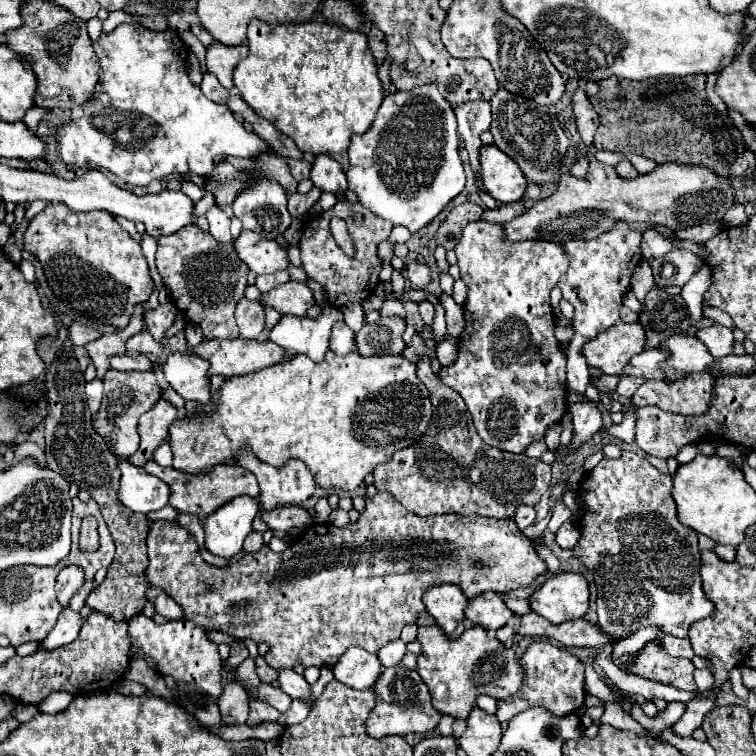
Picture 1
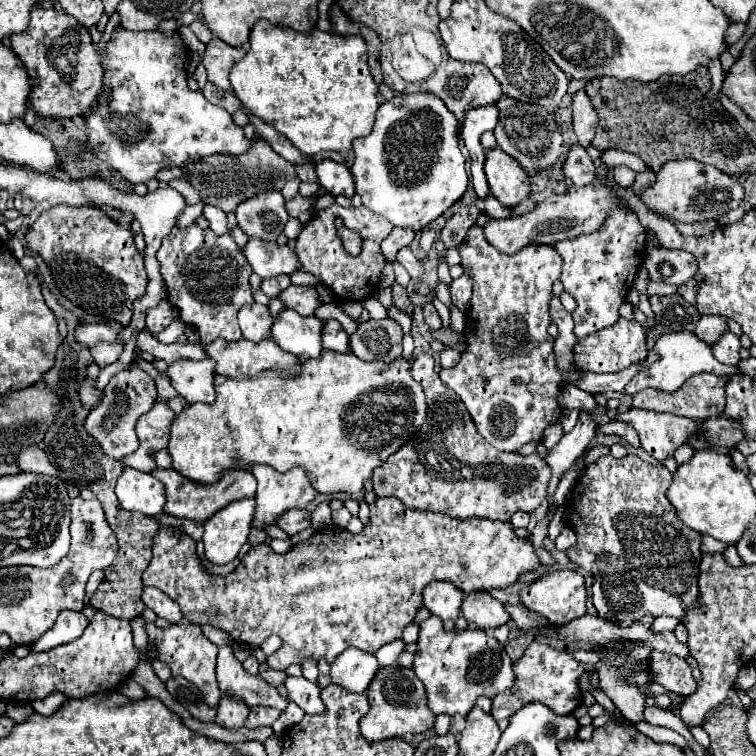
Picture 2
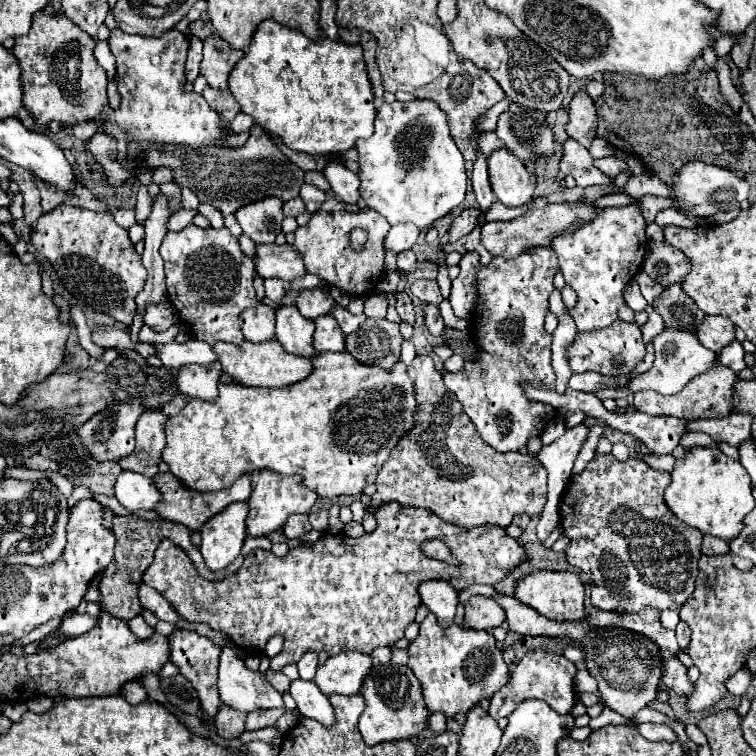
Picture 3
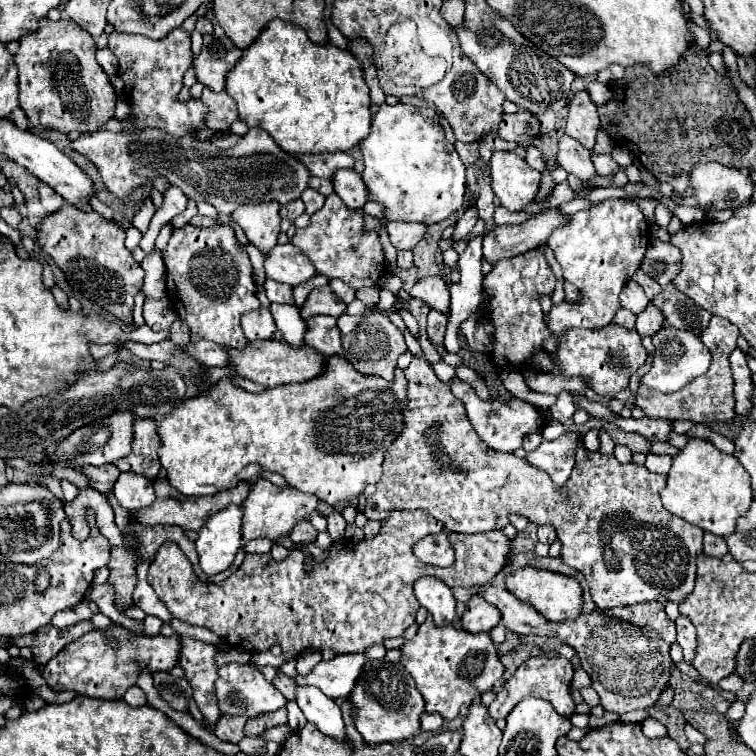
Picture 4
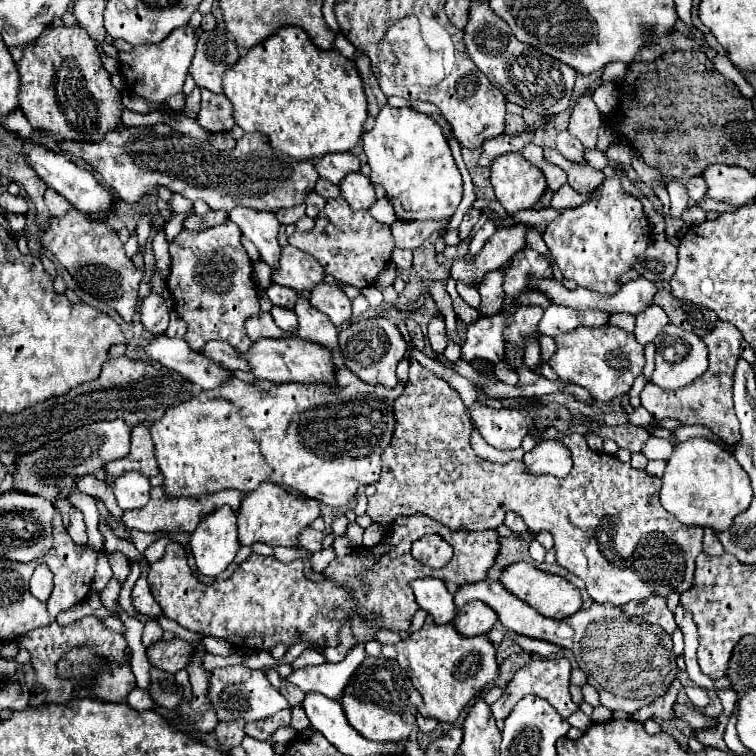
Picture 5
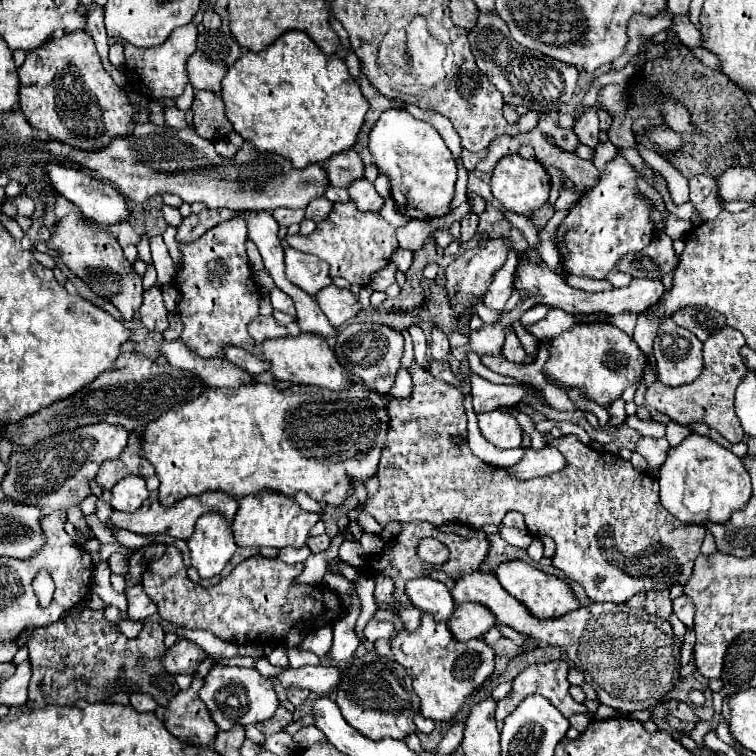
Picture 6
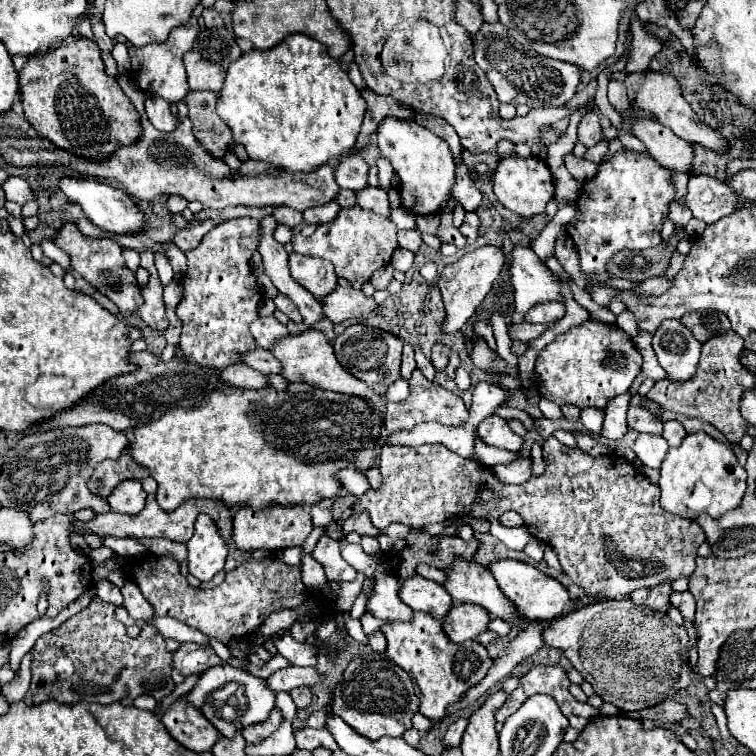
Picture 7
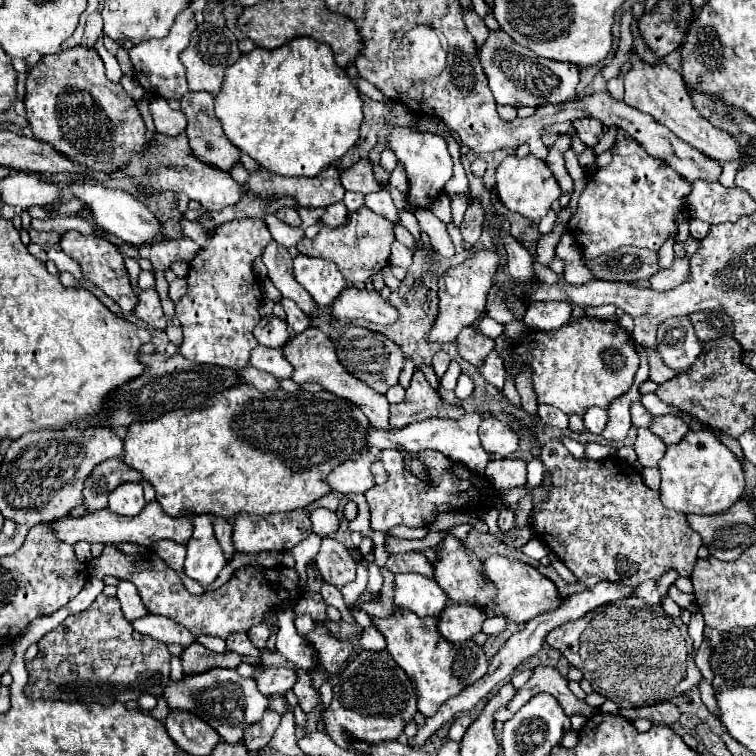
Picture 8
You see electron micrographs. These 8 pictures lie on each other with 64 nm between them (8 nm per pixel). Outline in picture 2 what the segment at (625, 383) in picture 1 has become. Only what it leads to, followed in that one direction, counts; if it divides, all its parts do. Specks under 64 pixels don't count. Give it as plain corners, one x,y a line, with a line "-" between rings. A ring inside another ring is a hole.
672,332
672,334
666,334
666,336
660,336
656,346
654,346
654,352
660,354
660,360
654,362
650,366
650,370
646,372
638,372
638,376
634,376
626,388
624,388
624,394
636,394
640,392
642,388
660,388
660,390
666,390
666,392
674,392
678,386
682,386
690,376
694,374
702,374
702,372
714,372
716,376
730,376
730,374
739,374
738,370
734,366
724,366
720,364
712,352
710,352
710,346
702,340
698,340
698,336
694,332

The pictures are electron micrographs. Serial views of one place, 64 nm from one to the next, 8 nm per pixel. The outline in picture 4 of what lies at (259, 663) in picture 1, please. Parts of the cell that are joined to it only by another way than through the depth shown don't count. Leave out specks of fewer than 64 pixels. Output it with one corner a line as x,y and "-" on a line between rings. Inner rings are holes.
278,672
278,674
274,676
272,684
274,684
288,700
294,700
294,688
296,688
296,682
294,682
292,678
288,678
288,676
284,676
282,672

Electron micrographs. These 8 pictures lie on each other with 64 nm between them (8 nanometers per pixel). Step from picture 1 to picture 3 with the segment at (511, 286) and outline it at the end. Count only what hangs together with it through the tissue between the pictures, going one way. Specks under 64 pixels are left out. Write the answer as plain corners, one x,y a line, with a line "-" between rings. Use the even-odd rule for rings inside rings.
530,248
512,260
494,256
490,264
480,264
476,310
468,318
478,358
466,360
464,370
442,376
446,388
456,394
482,440
498,452
520,450
530,438
542,434
552,414
558,414
554,406
530,400
524,392
528,384
556,390
556,374
550,364
552,336
544,330
548,296
554,290
552,280
556,272
558,258
552,248

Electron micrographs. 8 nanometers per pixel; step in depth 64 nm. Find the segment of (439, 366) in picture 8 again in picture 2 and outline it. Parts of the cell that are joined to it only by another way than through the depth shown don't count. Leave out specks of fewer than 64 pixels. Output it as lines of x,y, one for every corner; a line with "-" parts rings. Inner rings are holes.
430,302
422,306
422,312
424,312
424,320
426,320
426,324
428,324
432,330
442,328
442,320
440,320
440,316
438,316
436,308
434,308

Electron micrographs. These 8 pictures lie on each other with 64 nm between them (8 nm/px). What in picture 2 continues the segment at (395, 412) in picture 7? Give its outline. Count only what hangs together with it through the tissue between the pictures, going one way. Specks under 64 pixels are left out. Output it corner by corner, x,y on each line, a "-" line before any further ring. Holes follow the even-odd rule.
426,352
418,354
416,360
412,362
412,376
418,380
426,392
426,402
428,402
428,418
426,424
418,430
418,436
414,440
408,440
398,452
394,452
386,464
378,466
372,474
374,482
374,492
376,496
396,496
404,506
414,508
414,510
428,510
428,512
442,512
452,518
488,518
488,520
510,520
510,516
516,510
526,510
534,512
542,498
544,498
544,482
546,490
551,478
552,471
544,458
538,454
522,456
518,452
498,452
482,436
478,434
474,422
470,420
470,414
466,412
466,406
458,398
456,392
446,388
438,374
434,372
434,358
-
634,454
620,460
614,456
602,456
598,462
590,464
576,480
572,496
566,502
568,522
578,536
576,544
568,548
568,558
582,568
590,568
594,576
592,600
598,616
614,622
618,626
632,626
642,622
642,616
670,616
678,620
674,636
686,642
688,632
684,626
684,616
690,608
698,606
698,564
700,564
700,534
684,526
674,506
666,496
666,488
672,484
672,474
662,470
662,466
652,466

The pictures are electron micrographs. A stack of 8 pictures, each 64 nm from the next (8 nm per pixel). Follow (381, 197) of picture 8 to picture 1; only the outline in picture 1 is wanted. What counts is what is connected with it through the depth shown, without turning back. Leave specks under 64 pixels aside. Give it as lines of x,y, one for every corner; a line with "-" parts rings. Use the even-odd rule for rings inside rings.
318,154
314,158
312,170
310,170
310,180
314,182
316,188
320,188
324,192
340,194
348,188
346,174
342,172
342,166
326,154

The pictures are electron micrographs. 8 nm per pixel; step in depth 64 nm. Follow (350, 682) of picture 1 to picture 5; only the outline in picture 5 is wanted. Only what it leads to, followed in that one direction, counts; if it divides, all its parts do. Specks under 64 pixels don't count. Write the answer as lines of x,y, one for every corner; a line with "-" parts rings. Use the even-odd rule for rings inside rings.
354,648
346,654
342,662
324,662
320,666
308,666
294,670
288,680
302,688
304,692
322,692
328,698
338,700
348,686
350,678
364,660
364,648

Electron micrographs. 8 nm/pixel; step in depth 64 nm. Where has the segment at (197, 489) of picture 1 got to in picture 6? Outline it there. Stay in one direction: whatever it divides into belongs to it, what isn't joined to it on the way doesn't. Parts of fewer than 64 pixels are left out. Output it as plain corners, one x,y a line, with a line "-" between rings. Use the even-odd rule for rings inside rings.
154,490
154,492
150,492
150,496
146,498
146,504
142,508
138,508
136,512
132,512
128,516
126,516
126,512
114,510
110,522
114,526
118,526
118,528
124,528
124,530
130,530
130,532
136,532
136,534
160,534
160,532
166,532
172,538
188,540
192,536
192,532
194,532
194,522
204,512
222,512
228,520
232,520
236,510
238,510
238,500
234,496
226,496
226,492
206,492
202,496
188,496
186,500
178,500
172,506
164,506
164,504
160,504
158,492

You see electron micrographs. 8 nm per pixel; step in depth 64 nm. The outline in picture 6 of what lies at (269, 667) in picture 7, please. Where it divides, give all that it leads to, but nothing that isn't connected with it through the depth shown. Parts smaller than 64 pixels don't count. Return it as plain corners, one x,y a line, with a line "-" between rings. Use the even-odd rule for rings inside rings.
282,645
276,646
272,653
267,657
267,659
274,666
287,667
288,658
286,654
286,647

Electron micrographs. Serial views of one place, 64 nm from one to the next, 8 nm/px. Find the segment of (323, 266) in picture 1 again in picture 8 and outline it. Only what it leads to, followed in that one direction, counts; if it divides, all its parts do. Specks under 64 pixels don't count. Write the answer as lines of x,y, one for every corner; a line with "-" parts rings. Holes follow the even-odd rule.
362,206
356,212
348,214
348,222
344,226
340,226
340,228
324,226
324,228
320,228
316,238
312,238
312,240
302,238
296,244
296,248
304,256
326,258
326,260
334,262
348,282
366,282
368,278
372,278
376,272
380,272
388,264
390,246
396,240
394,226
396,226
396,222
390,222
390,220
374,214
366,206

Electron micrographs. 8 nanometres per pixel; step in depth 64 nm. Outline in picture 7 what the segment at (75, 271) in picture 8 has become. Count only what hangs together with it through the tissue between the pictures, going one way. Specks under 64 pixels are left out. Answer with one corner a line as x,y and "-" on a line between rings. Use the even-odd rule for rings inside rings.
44,240
42,244
42,252
48,256
48,258
52,258
56,264
60,264
62,268
70,268
70,262
68,262
68,256
66,256
66,252
62,252
58,246
54,246
54,242
52,240

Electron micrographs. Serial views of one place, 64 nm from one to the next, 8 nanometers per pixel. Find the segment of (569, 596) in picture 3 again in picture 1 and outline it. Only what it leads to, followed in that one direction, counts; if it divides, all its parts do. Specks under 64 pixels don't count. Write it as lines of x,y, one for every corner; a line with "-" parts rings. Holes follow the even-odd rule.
558,574
530,596
530,606
552,624
584,618
590,608
588,580
582,574

